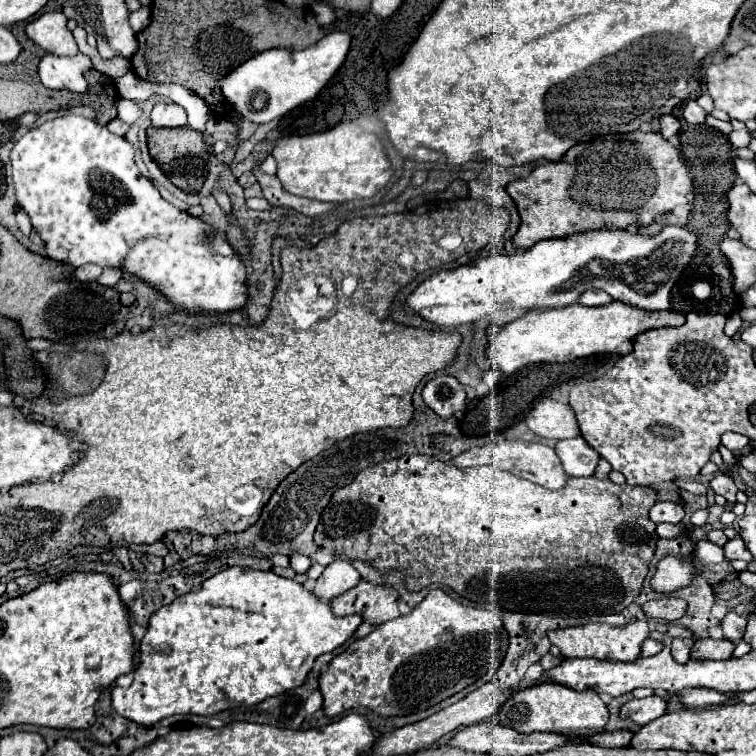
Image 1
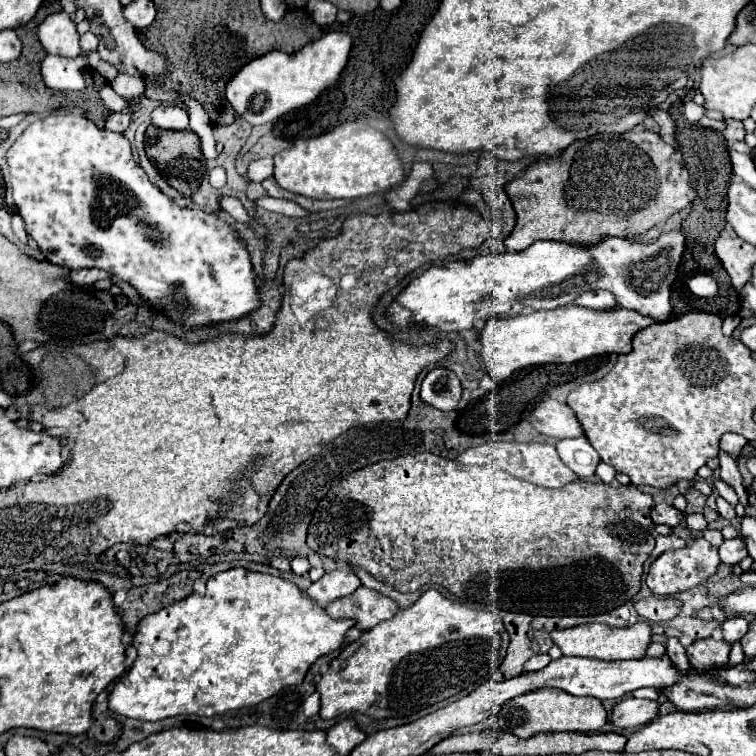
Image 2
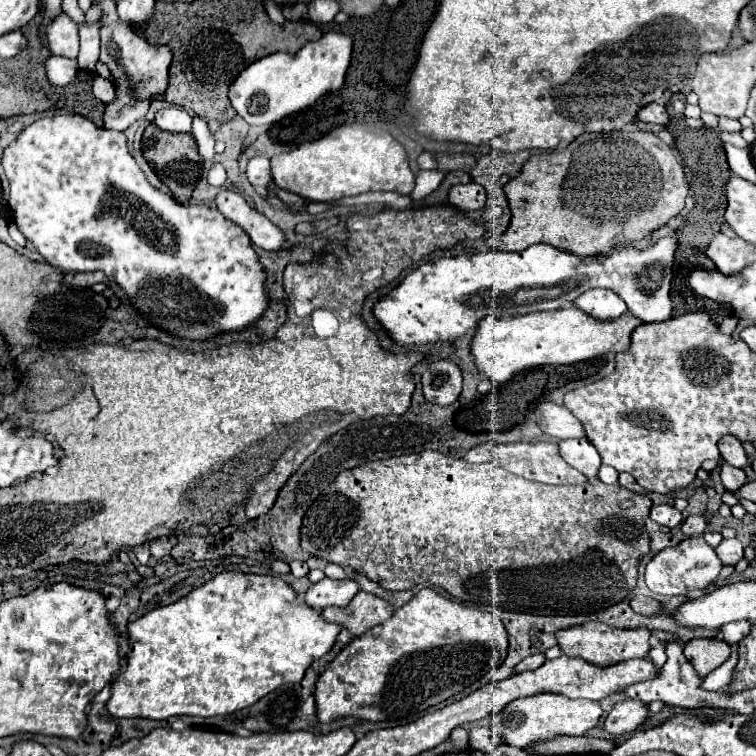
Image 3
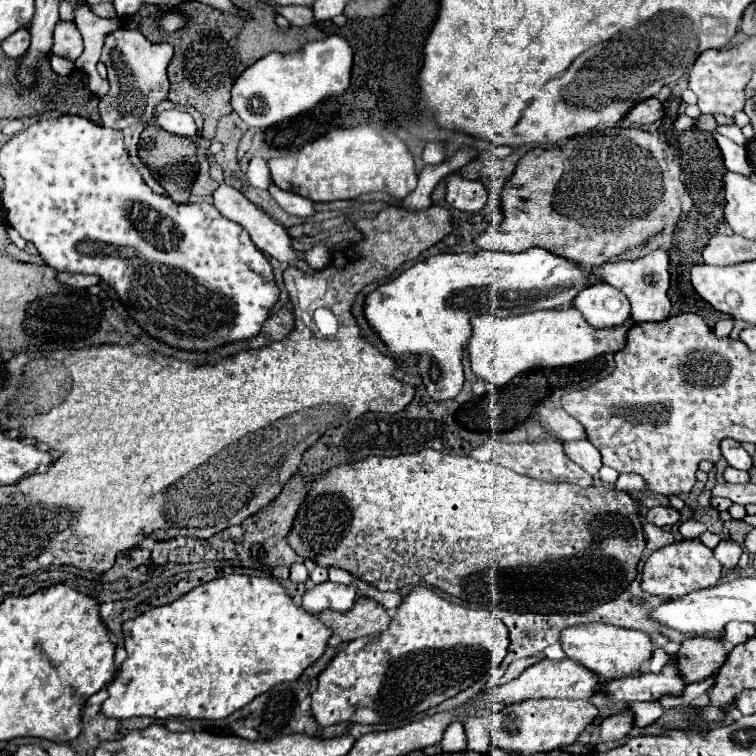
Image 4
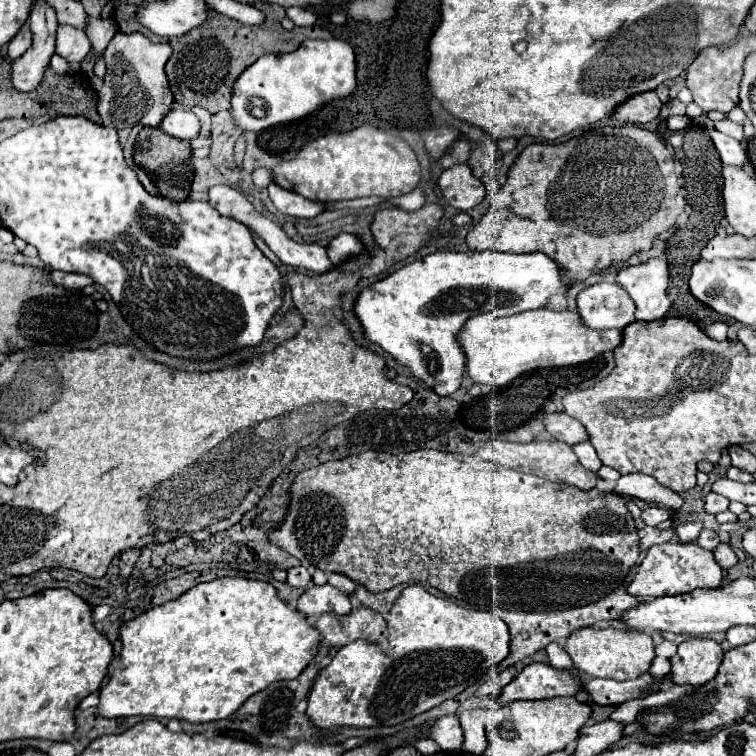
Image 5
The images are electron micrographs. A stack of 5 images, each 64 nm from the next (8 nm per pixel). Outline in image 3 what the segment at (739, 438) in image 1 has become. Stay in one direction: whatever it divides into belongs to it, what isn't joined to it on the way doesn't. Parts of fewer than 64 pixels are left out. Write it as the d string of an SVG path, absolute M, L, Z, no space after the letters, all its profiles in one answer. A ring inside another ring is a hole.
M722 436L720 442L718 442L718 448L720 448L720 456L730 462L732 466L736 468L744 468L748 464L748 458L744 454L744 448L742 448L742 442L736 440L734 436Z

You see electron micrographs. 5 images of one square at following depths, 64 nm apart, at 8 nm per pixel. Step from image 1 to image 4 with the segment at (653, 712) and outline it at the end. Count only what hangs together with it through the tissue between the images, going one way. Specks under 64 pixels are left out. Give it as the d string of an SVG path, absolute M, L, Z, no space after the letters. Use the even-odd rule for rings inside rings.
M620 710L620 712L616 712L616 714L602 720L602 724L598 726L598 734L596 734L596 726L590 728L590 734L592 734L590 744L596 746L596 744L608 742L608 740L620 740L632 728L634 728L634 712Z

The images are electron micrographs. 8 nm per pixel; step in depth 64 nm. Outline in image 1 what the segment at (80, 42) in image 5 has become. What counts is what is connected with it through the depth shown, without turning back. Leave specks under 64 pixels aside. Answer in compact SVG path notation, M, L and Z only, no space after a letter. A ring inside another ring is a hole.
M46 12L26 24L26 34L50 54L74 56L78 54L78 46L66 22L68 18L62 12Z

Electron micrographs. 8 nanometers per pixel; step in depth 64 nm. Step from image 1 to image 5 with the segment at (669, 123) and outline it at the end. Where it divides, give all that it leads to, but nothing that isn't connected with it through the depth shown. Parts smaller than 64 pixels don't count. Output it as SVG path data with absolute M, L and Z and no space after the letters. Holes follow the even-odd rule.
M644 92L644 94L636 94L626 104L618 106L614 112L614 118L618 122L648 124L658 118L660 110L662 110L662 102L656 96L656 92Z

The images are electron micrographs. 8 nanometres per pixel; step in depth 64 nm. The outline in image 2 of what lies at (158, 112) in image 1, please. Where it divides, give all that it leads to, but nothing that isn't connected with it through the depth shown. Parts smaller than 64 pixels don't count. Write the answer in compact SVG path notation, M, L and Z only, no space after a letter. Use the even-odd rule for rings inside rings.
M160 104L152 112L152 124L166 130L186 130L188 128L188 114L178 104Z

